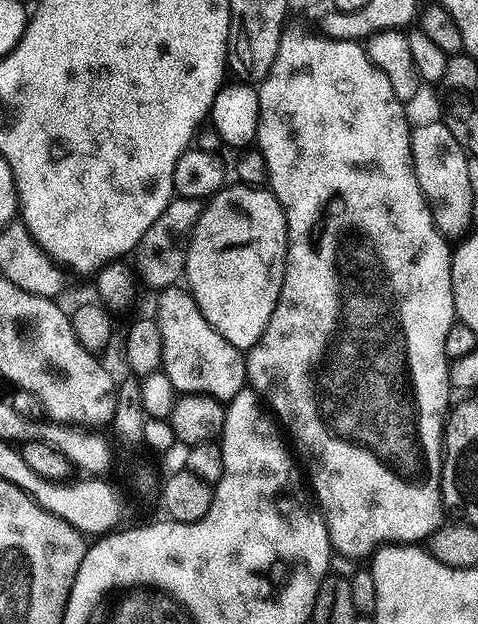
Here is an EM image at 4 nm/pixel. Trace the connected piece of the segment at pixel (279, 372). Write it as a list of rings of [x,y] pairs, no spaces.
[[[285,33],[278,44],[278,56],[274,56],[270,72],[258,86],[260,115],[255,145],[268,165],[267,185],[280,202],[288,221],[288,255],[282,292],[278,296],[278,304],[274,304],[270,324],[266,324],[258,344],[246,352],[247,385],[260,395],[277,423],[286,431],[287,437],[296,438],[294,450],[302,459],[311,493],[323,513],[333,551],[359,560],[375,554],[381,546],[423,543],[445,521],[446,507],[444,494],[440,491],[440,470],[444,466],[444,423],[450,410],[450,359],[446,352],[446,336],[458,321],[450,284],[453,247],[449,239],[438,232],[416,179],[412,163],[412,130],[404,115],[406,106],[394,96],[390,80],[386,80],[385,74],[373,64],[361,43],[313,34]]]

